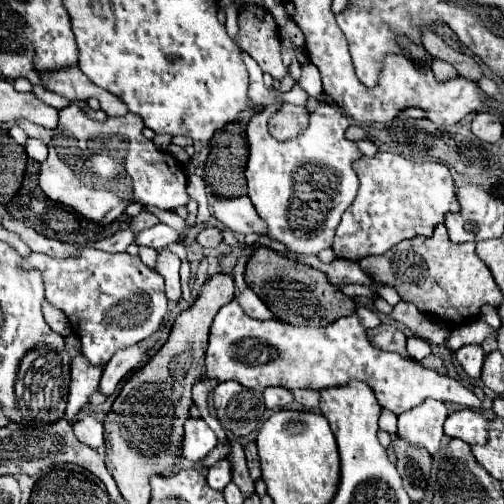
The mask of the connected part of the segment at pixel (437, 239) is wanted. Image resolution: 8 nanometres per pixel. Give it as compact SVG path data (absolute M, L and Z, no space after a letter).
M436 225L432 237L414 237L400 241L384 255L364 257L358 263L368 277L394 287L404 301L414 303L422 313L454 327L460 327L474 319L480 313L482 305L498 307L502 303L502 293L492 273L476 257L474 243L454 245L448 239L446 225Z

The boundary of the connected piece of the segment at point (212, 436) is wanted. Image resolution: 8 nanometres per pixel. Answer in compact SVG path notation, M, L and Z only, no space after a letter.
M186 419L184 423L184 439L180 447L180 455L188 461L202 461L218 443L216 433L204 423L204 419Z

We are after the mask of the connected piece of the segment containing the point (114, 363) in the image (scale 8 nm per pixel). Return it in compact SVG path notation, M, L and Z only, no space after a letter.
M134 345L130 349L124 349L124 351L114 353L114 357L104 365L104 373L102 373L98 391L104 393L106 397L112 395L114 393L114 387L120 383L120 379L126 377L142 361L144 353L146 351L140 345Z

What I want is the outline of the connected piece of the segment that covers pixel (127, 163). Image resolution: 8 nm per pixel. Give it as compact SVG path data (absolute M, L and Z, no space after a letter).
M70 103L66 109L58 111L56 129L38 127L28 119L18 119L16 125L24 129L28 137L42 139L50 149L48 159L42 163L38 175L38 185L46 193L46 197L56 203L72 207L76 213L98 225L112 223L134 201L172 211L180 205L186 205L190 199L186 193L186 173L180 169L180 163L170 153L156 149L154 143L142 135L144 123L134 113L126 113L122 117L108 117L106 121L92 121L82 113L82 109L76 103Z

